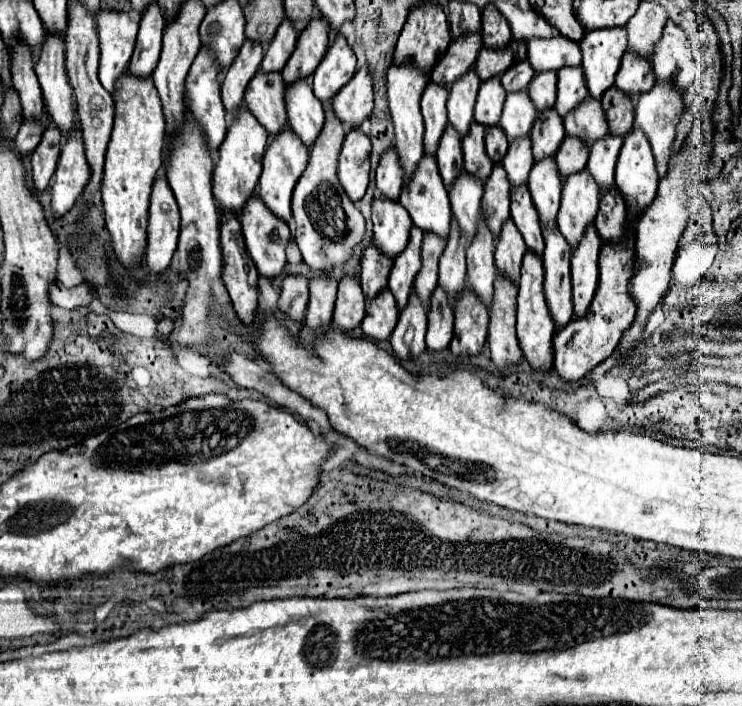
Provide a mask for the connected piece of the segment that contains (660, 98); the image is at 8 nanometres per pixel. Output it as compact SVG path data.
M655 84L649 92L641 94L635 102L635 118L633 118L633 126L637 130L641 130L653 150L653 158L655 158L655 168L659 178L665 176L667 172L667 162L669 162L669 150L675 138L675 126L679 122L679 116L683 112L683 100L681 96L677 96L677 92L673 92L673 88L669 88L669 84L665 84L665 88L661 88L659 84Z

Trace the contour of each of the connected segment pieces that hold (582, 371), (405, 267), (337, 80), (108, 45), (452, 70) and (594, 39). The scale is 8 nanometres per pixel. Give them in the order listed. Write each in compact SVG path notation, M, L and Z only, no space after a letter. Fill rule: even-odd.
M629 240L629 248L625 252L613 252L613 248L601 248L599 254L599 288L595 292L595 300L589 308L589 316L585 320L571 320L569 328L561 328L553 338L555 362L553 368L563 382L579 382L583 380L595 366L599 366L605 358L611 356L621 332L629 328L635 316L633 300L629 300L627 282L633 274L633 240Z
M413 228L405 252L401 252L401 256L397 256L397 260L393 260L387 288L395 296L399 310L403 310L407 306L409 296L413 292L415 276L421 270L421 240L423 240L423 232L419 228Z
M337 34L333 46L329 46L323 62L313 74L313 92L321 102L329 102L355 74L355 54L347 46L345 38Z
M101 8L101 16L97 16L97 32L99 32L99 82L103 88L113 94L117 80L127 72L131 54L135 50L139 24L129 20L125 12L111 12Z
M461 36L459 40L451 42L445 52L445 60L441 60L437 68L433 68L431 82L451 88L455 80L465 76L473 68L479 50L481 50L481 36Z
M607 28L601 32L587 32L579 42L583 54L583 72L589 94L599 100L605 90L613 86L625 52L625 28Z

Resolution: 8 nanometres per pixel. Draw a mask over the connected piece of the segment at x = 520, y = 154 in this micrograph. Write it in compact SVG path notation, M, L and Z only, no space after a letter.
M529 136L525 140L515 140L515 144L509 146L505 158L501 160L507 178L513 188L519 188L527 182L527 176L533 168L533 156L529 152Z

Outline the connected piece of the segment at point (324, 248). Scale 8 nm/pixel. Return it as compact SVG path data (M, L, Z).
M325 104L325 116L327 118L321 136L317 138L317 144L313 144L313 148L309 150L309 164L293 192L293 218L297 222L295 242L301 250L303 262L317 274L349 262L355 246L361 244L365 236L365 220L355 204L349 202L349 218L341 206L345 192L337 180L337 156L345 138L345 130L341 128L341 124L337 124L333 112L329 112L329 104Z

